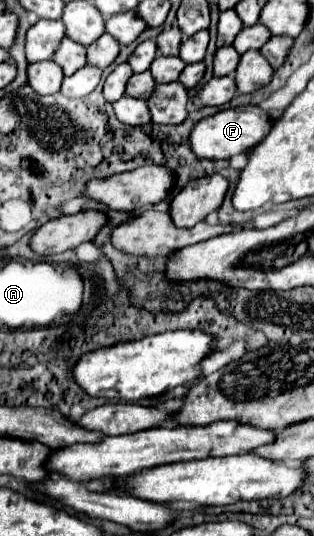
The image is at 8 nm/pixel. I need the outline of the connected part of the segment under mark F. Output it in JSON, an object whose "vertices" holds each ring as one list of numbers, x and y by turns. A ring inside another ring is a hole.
{"vertices":[[258,105,226,109,212,117,202,119,192,129,190,147,192,147,192,151,196,151,196,155,200,159,230,159,238,153,248,153,252,147,256,147,256,143,260,143,260,139,264,139,264,135,268,135,268,131,272,129,272,123,274,121,270,119,270,115,264,109,260,109]]}

